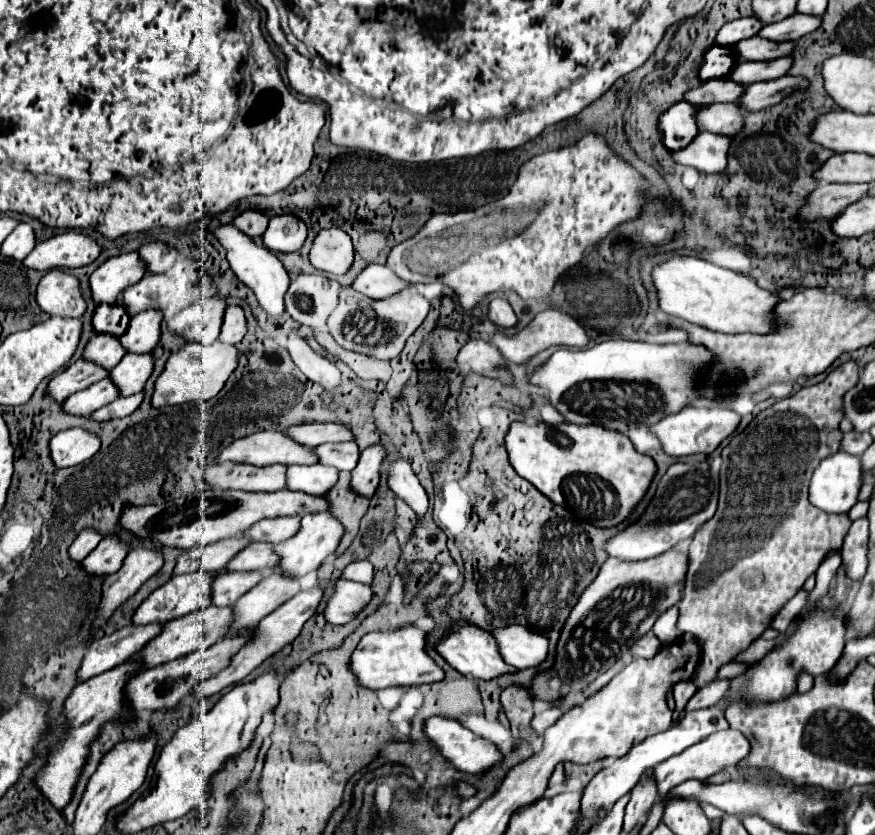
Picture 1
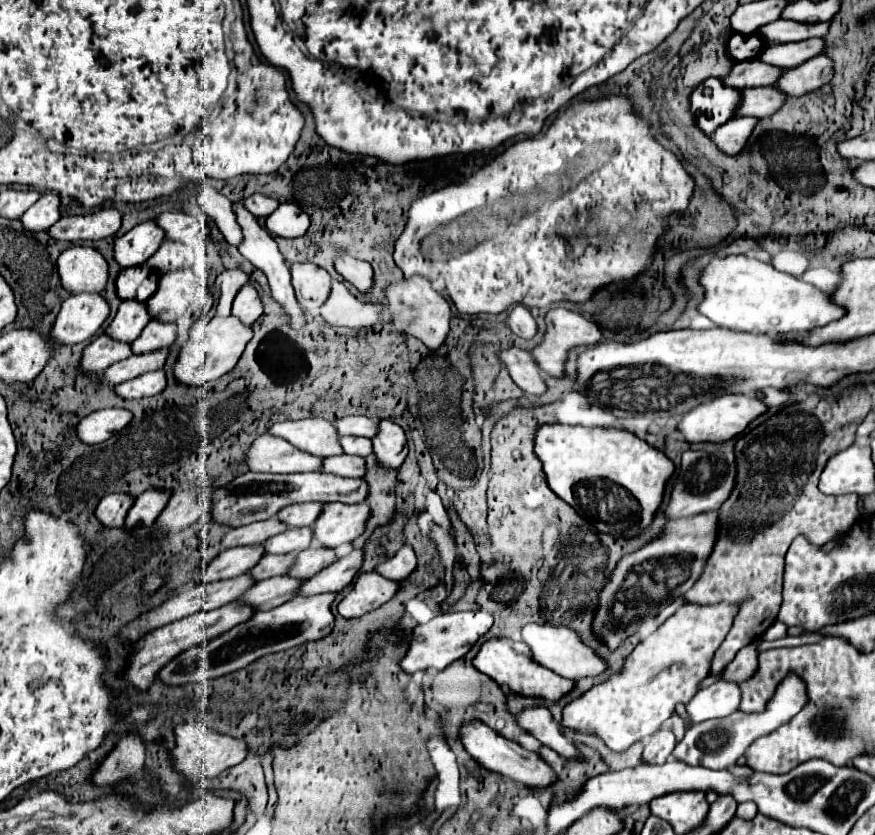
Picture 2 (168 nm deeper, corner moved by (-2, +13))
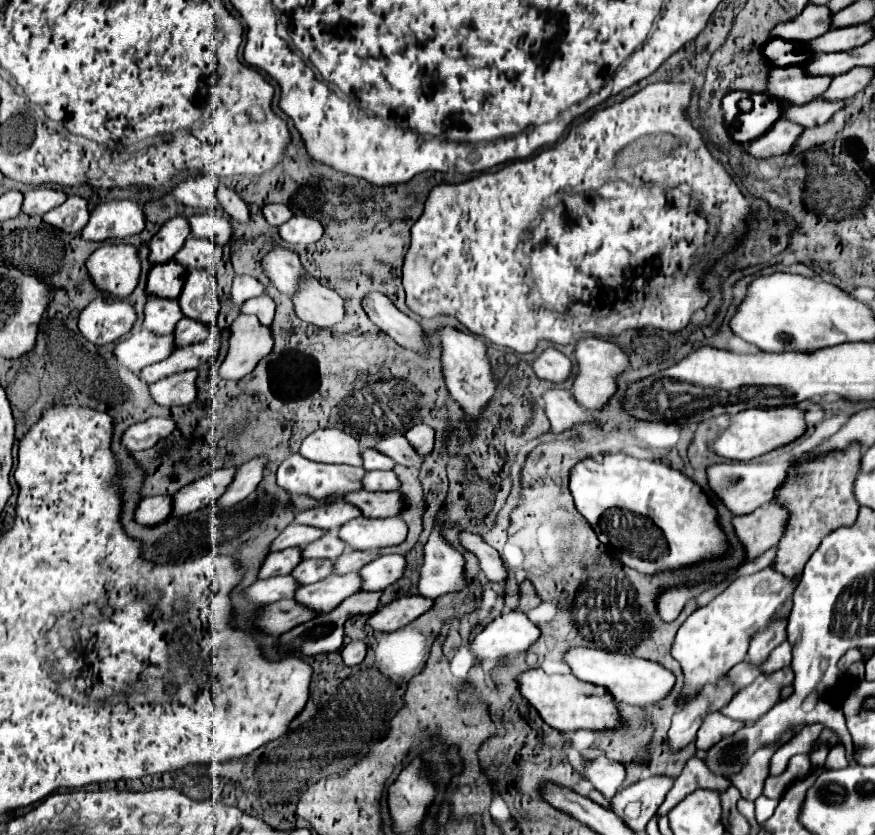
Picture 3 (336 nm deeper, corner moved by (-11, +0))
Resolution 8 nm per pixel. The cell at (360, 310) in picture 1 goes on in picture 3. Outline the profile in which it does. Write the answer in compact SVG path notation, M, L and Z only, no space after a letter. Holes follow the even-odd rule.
M306 280L304 290L300 290L296 296L292 296L296 314L314 326L330 328L346 318L346 308L342 296L338 296L336 290L322 286L316 280Z

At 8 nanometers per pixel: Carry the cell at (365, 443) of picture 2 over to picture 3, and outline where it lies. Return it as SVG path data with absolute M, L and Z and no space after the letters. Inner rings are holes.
M374 448L362 450L362 460L364 460L366 470L392 470L394 468L394 460L384 456L384 454L380 454Z

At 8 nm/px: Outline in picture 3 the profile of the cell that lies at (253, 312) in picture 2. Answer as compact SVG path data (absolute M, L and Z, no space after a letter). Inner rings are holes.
M262 294L262 296L256 296L256 298L250 298L246 300L246 304L240 308L240 314L254 314L260 324L264 326L270 326L272 320L274 320L274 302L270 296Z

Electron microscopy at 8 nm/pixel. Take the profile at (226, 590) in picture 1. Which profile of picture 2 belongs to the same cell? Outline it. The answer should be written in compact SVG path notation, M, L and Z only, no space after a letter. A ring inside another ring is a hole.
M265 555L251 571L247 571L255 581L263 581L275 575L285 575L295 563L295 555Z

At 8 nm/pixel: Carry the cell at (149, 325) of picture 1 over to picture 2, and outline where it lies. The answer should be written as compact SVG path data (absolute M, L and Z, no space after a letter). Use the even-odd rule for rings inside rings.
M169 271L159 279L157 293L147 299L153 319L177 321L193 299L193 271Z

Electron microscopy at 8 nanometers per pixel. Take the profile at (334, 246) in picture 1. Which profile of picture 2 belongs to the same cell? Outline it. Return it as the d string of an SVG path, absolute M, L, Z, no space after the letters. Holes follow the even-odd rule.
M339 251L335 255L335 269L339 275L343 275L345 281L349 281L361 295L367 295L373 289L373 269L369 263L363 263L355 257L351 257L345 251Z

